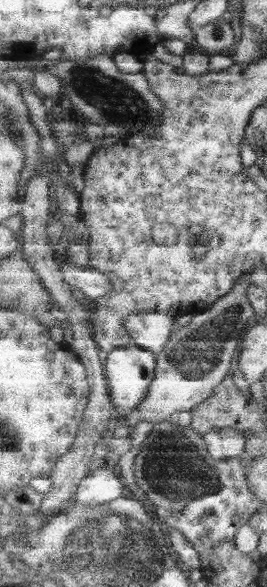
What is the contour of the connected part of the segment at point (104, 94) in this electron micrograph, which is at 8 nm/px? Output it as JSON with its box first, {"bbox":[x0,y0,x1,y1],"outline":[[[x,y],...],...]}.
{"bbox":[52,53,164,137],"outline":[[[102,53],[91,56],[88,60],[58,60],[52,72],[61,78],[64,96],[72,107],[83,113],[89,123],[100,127],[128,128],[124,137],[130,136],[138,124],[138,132],[145,137],[154,137],[154,131],[162,125],[164,104],[150,88],[150,81],[143,72],[123,73],[116,64],[114,53]]]}

